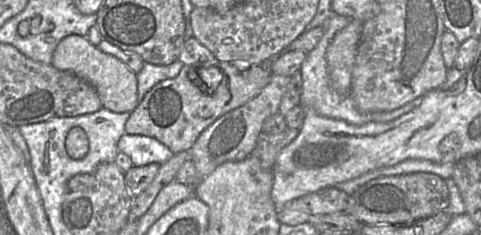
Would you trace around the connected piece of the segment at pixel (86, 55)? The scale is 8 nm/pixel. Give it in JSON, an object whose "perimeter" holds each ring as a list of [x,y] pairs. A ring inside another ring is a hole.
{"perimeter":[[[71,34],[57,45],[51,63],[55,68],[70,72],[90,83],[97,91],[102,107],[123,113],[132,112],[138,105],[137,74],[118,58],[101,51],[85,36]]]}

